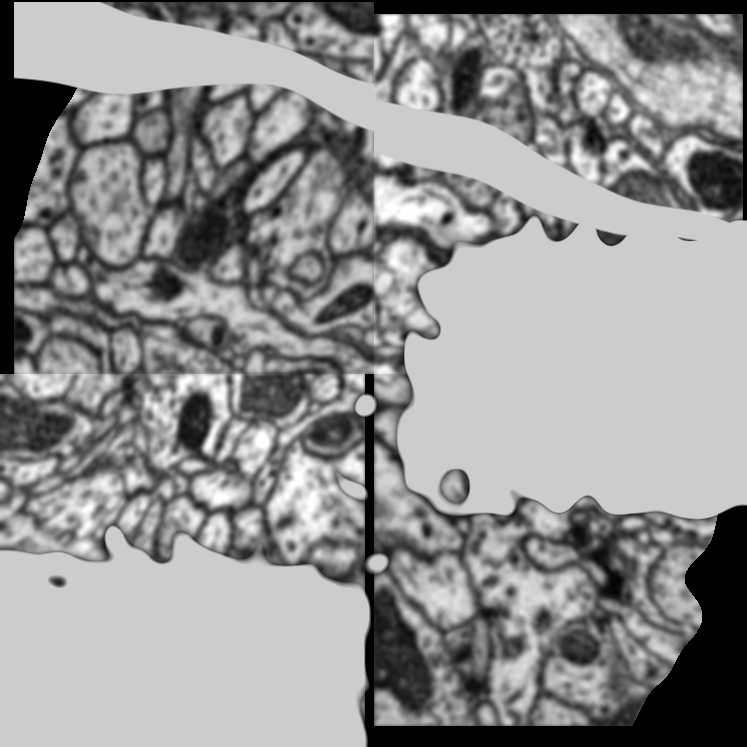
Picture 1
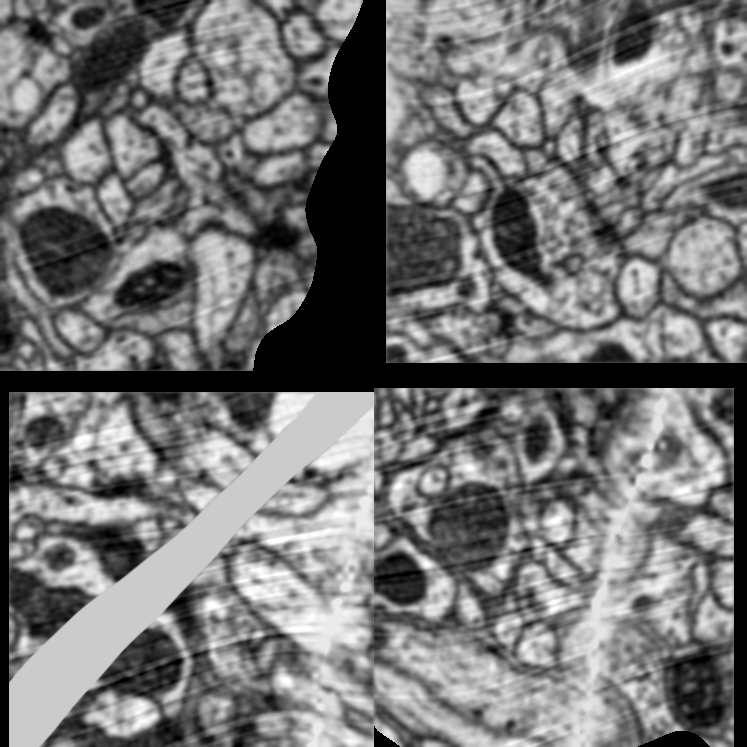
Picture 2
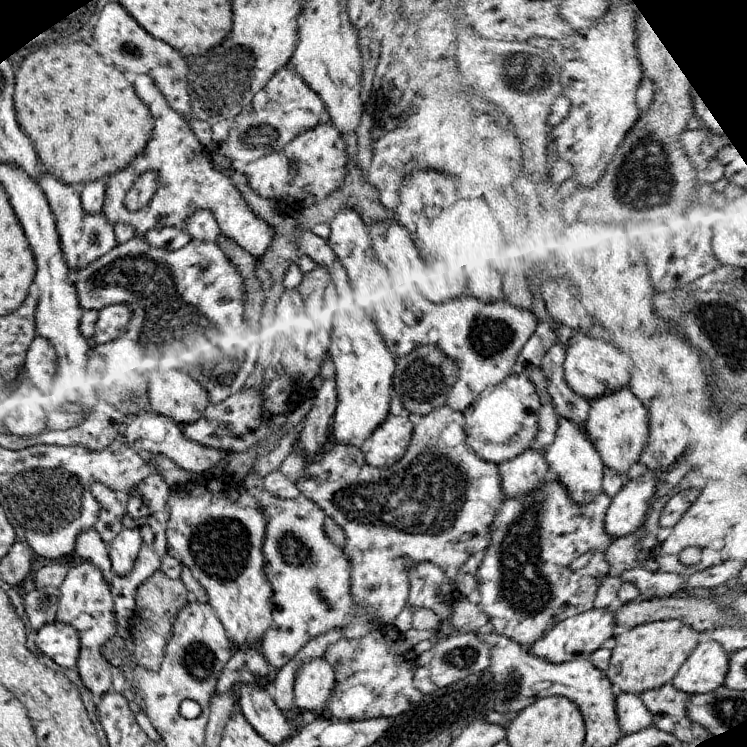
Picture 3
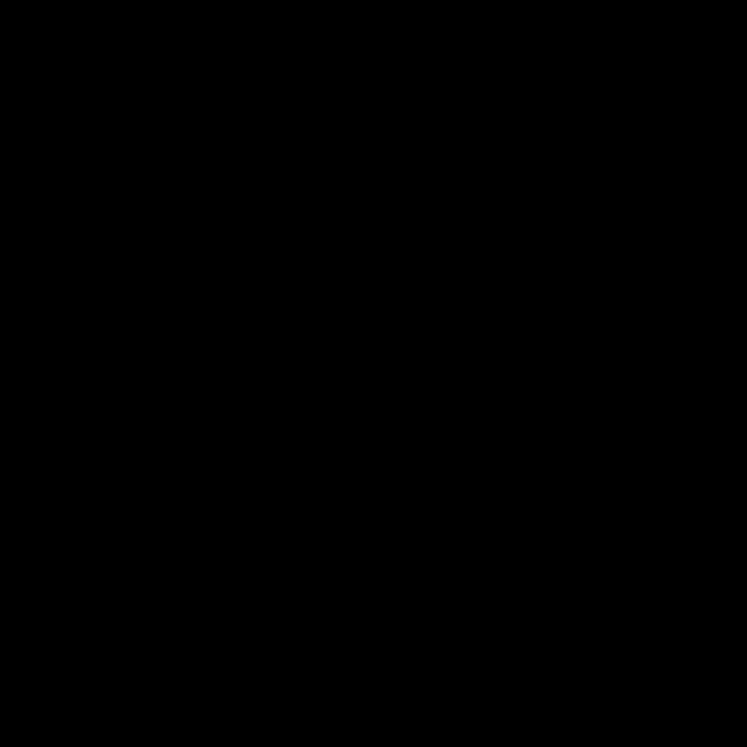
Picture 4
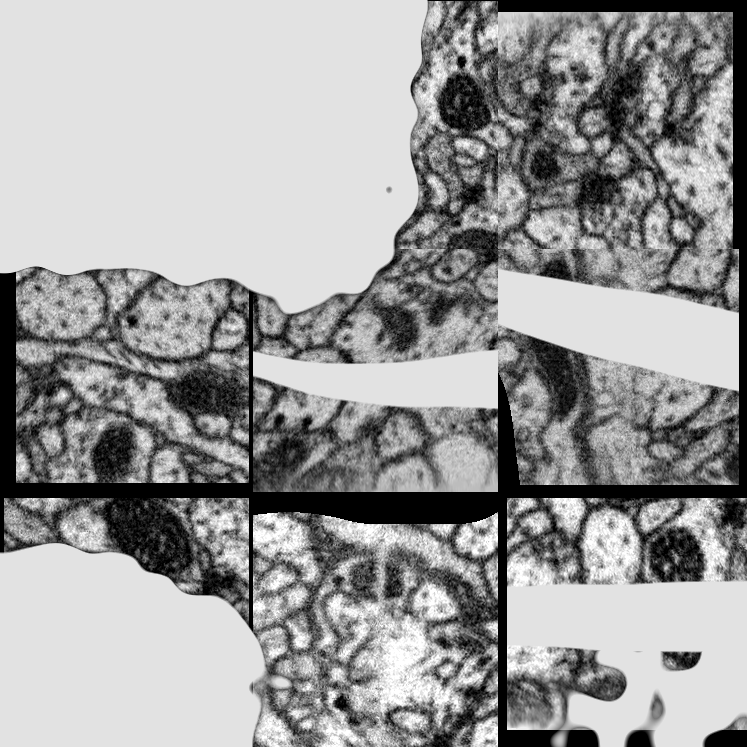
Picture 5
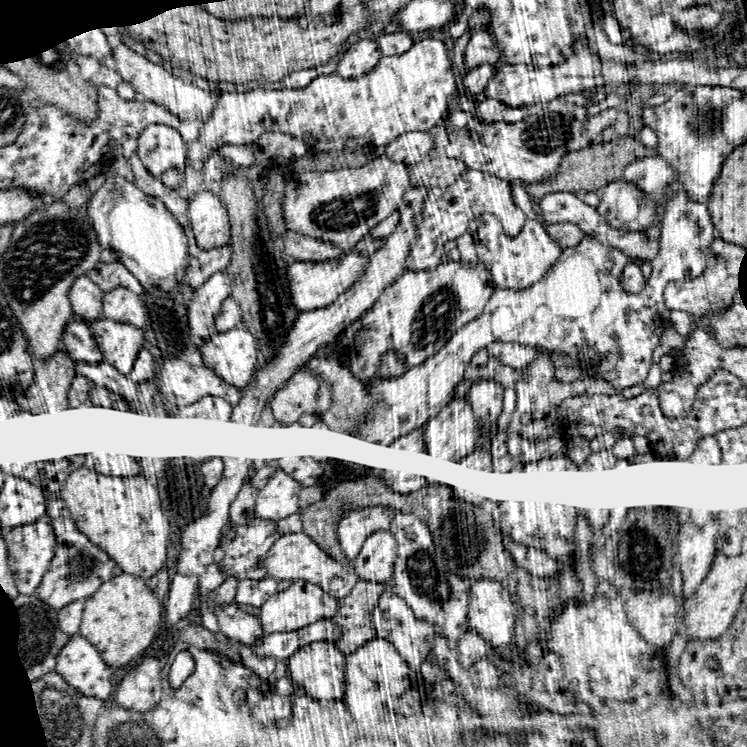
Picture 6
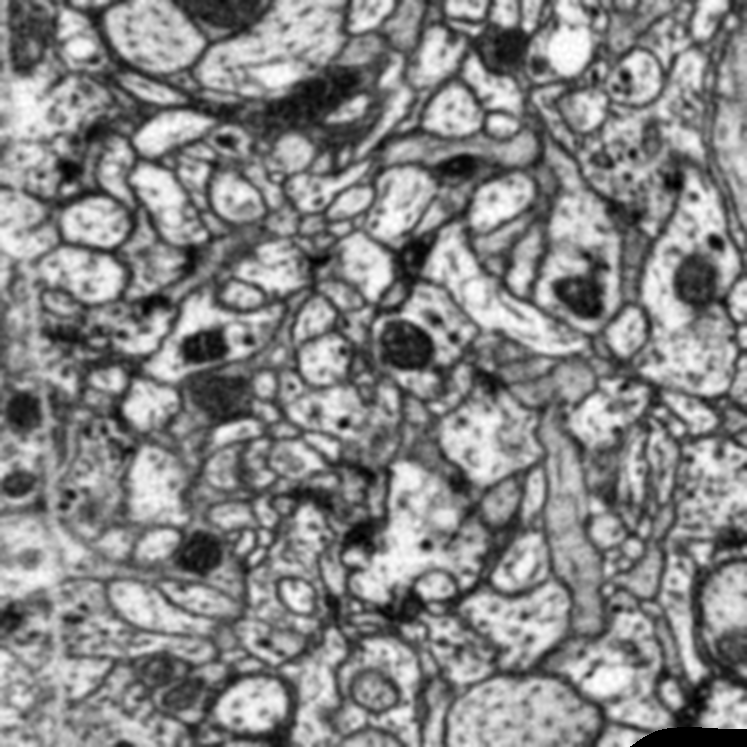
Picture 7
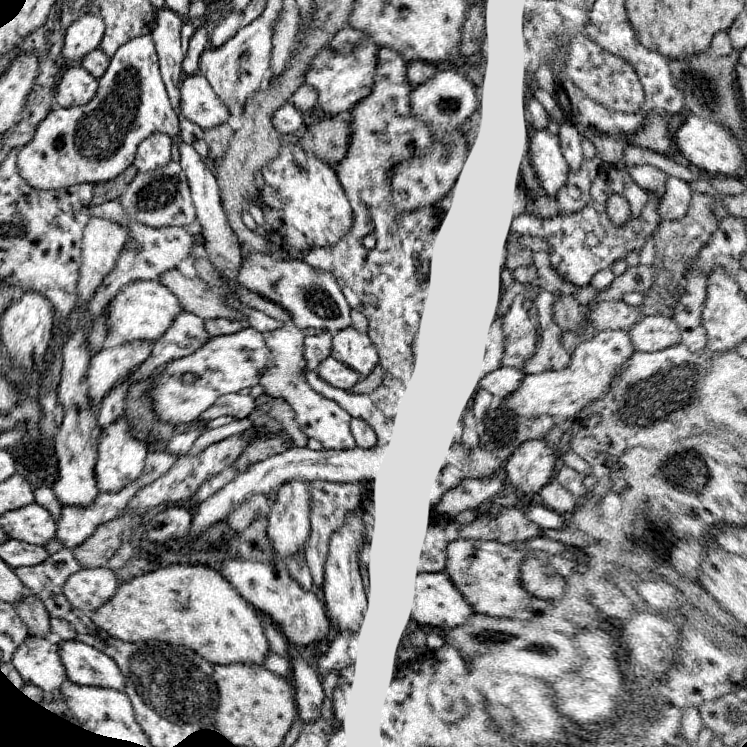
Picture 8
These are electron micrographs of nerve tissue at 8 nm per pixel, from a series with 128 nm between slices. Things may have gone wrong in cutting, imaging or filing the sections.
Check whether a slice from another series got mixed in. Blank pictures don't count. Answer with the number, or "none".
none

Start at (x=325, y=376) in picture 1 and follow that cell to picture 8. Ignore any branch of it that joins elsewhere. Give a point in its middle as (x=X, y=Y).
(x=332, y=371)

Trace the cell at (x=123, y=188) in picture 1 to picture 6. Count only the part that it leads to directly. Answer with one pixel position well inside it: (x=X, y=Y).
(x=119, y=510)

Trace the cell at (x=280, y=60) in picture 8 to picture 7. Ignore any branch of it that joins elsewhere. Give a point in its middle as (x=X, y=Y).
(x=609, y=530)

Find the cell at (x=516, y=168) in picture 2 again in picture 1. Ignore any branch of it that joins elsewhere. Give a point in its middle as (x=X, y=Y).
(x=217, y=486)

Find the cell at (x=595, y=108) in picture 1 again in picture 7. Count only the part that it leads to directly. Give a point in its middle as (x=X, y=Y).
(x=746, y=302)

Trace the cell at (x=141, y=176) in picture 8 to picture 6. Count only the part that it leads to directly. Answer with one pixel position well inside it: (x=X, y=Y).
(x=345, y=203)

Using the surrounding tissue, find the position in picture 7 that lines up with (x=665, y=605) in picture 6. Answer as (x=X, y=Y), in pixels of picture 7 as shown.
(x=158, y=573)

